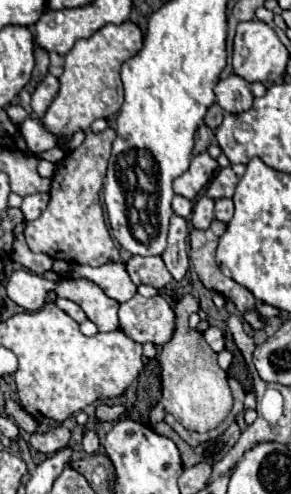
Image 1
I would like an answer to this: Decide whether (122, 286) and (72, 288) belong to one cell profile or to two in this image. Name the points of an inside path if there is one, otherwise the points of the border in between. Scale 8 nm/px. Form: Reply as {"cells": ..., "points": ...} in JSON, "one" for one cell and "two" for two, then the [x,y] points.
{"cells":"two","points":[[64,277],[66,279],[88,279],[88,281],[93,281],[108,297],[115,299],[121,304]]}

